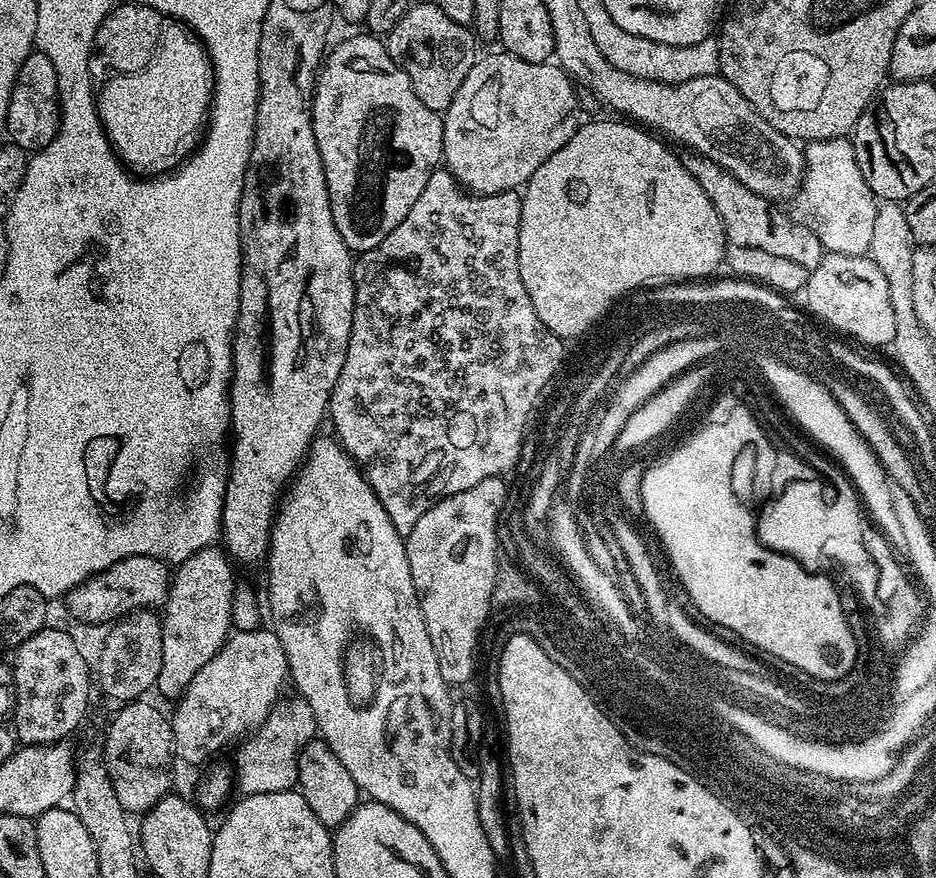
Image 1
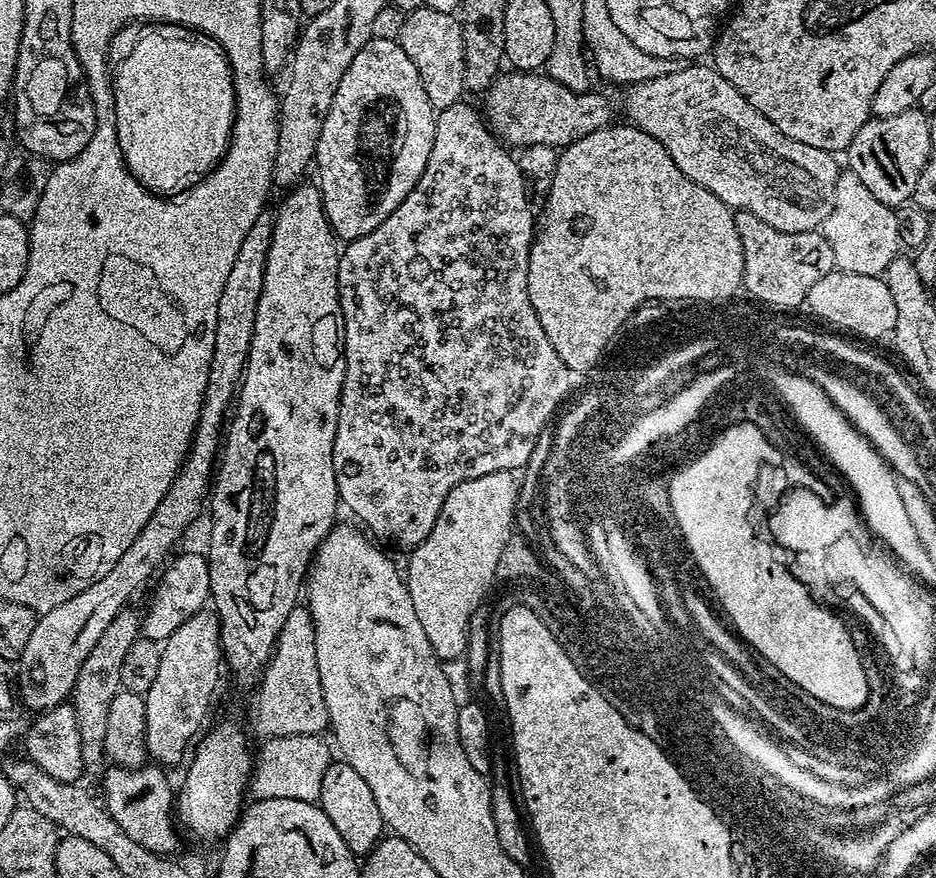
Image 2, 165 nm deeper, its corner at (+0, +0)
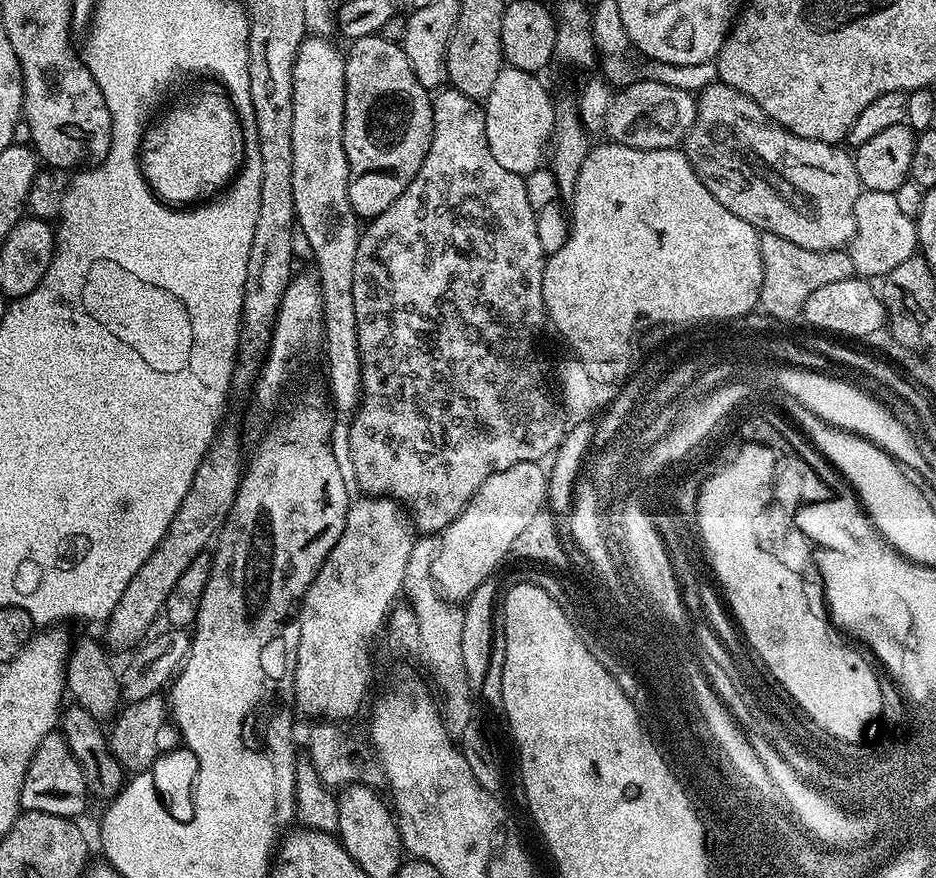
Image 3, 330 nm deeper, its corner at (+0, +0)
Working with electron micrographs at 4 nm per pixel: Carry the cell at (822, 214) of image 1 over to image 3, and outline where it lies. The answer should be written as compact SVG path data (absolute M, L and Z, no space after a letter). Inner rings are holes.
M861 191L860 197L854 202L854 226L856 234L853 236L851 244L847 245L846 250L850 254L850 258L854 258L854 270L857 277L883 278L890 270L894 270L894 266L902 266L902 262L906 262L906 258L917 255L916 221L913 217L902 214L895 192Z

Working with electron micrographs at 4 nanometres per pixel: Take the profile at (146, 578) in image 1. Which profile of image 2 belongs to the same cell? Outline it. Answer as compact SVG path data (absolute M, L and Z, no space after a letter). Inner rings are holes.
M203 551L184 552L181 556L173 555L167 567L159 573L155 584L156 589L152 592L148 613L145 611L142 616L142 636L145 640L162 642L170 638L170 634L174 634L174 630L178 630L182 622L194 618L194 614L205 611L212 595L207 555Z

